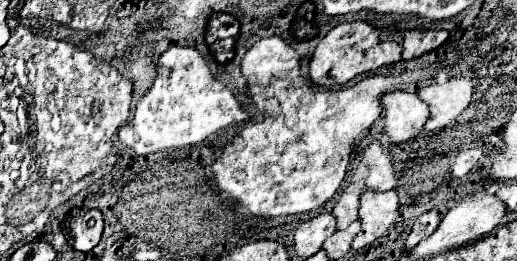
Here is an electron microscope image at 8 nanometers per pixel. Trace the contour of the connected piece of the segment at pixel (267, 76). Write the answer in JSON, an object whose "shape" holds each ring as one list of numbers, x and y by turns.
{"shape":[[267,37,257,41,247,49,241,61,241,75,247,79,247,95,251,97,259,119,251,119,247,127,235,135,223,153,211,165,211,177,215,189,229,189,229,199,241,201,255,217,279,217,279,215,299,215,317,211,323,207,339,189,345,169,349,163,351,147,355,137,369,129,381,113,381,95,395,91,407,81,429,81,441,69,441,65,431,65,427,69,403,71,401,77,367,77,351,87,341,89,319,89,299,71,299,55,281,39]]}

